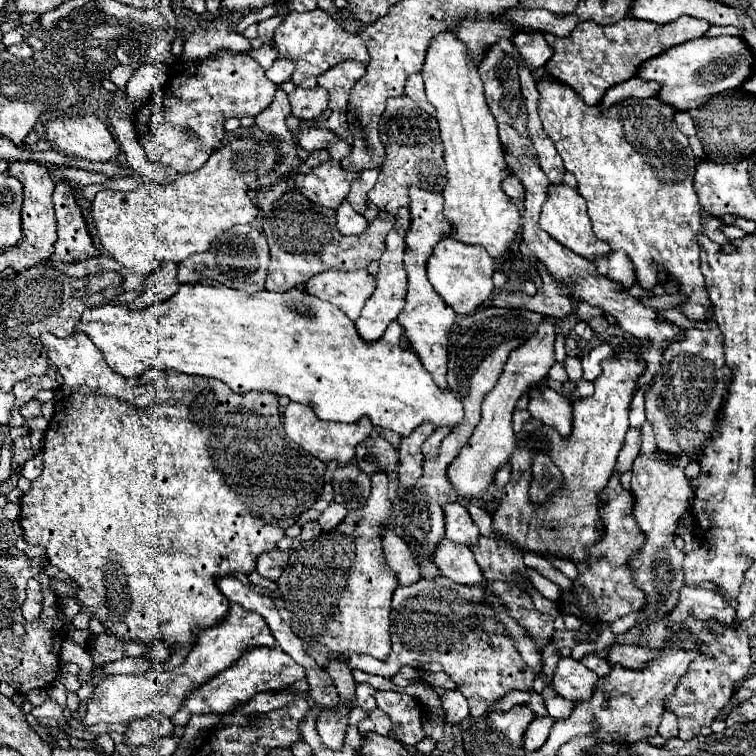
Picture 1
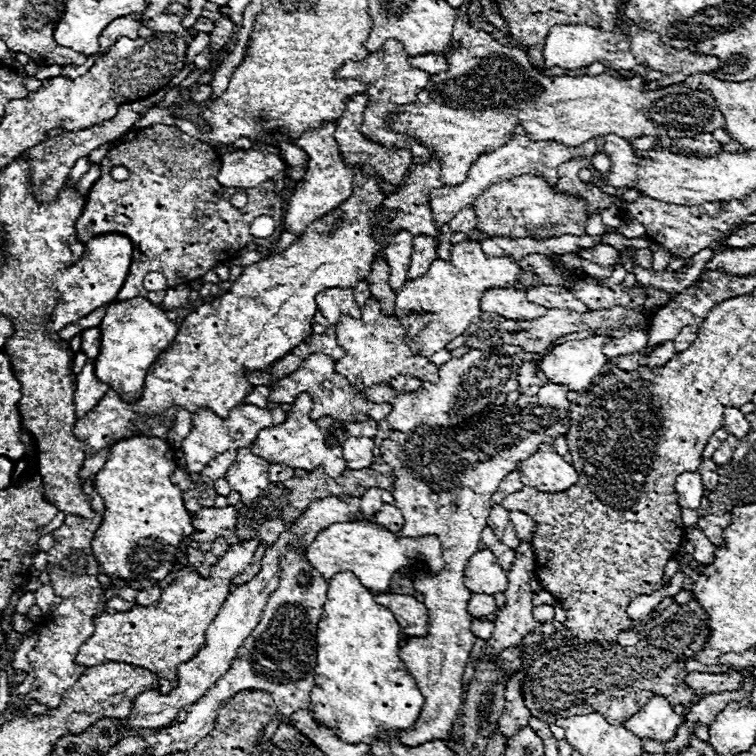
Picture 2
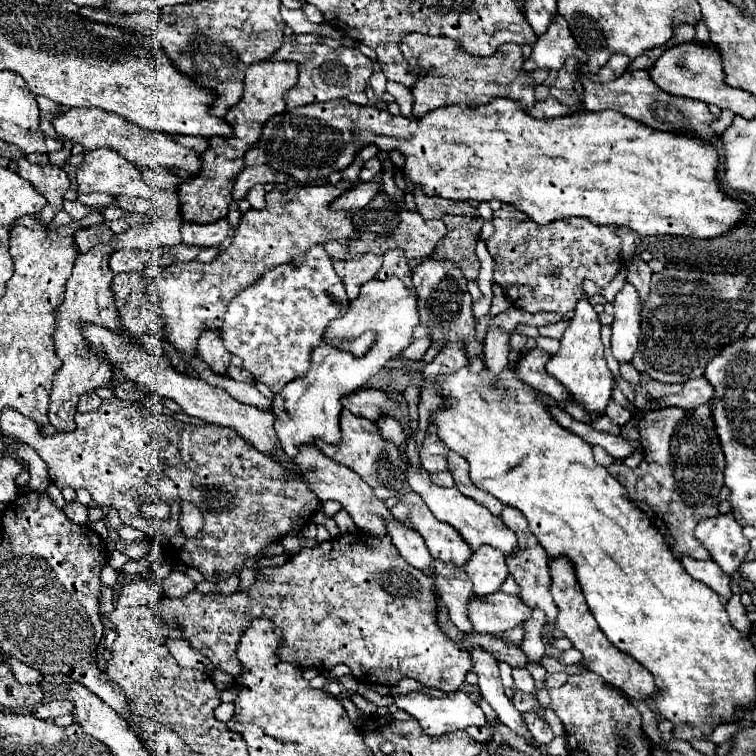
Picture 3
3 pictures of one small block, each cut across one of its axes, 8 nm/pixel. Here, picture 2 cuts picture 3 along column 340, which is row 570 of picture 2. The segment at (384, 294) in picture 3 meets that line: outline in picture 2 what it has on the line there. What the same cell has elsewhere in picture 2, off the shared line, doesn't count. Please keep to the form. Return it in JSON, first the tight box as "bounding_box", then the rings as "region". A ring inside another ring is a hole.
{"bounding_box":[306,522,440,592],"region":[[[346,522],[346,524],[332,524],[318,534],[318,538],[308,546],[306,558],[308,562],[326,578],[330,580],[336,572],[350,570],[354,572],[360,582],[376,592],[386,592],[390,588],[390,580],[394,572],[404,570],[410,574],[410,558],[424,556],[428,566],[436,572],[440,568],[440,542],[436,536],[424,536],[420,540],[414,538],[396,538],[384,528],[374,526],[372,522]]]}

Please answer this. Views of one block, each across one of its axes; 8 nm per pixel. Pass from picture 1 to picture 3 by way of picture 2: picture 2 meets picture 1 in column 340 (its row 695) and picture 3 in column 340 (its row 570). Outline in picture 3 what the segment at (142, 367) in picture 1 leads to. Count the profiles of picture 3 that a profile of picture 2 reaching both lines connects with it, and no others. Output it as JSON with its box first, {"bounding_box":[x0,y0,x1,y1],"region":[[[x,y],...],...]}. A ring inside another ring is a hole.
{"bounding_box":[340,330,376,356],"region":[[[370,330],[370,332],[364,332],[362,336],[358,336],[354,340],[344,340],[340,344],[340,350],[348,350],[350,354],[362,356],[362,354],[366,354],[370,350],[370,346],[374,344],[374,340],[376,340],[376,332]]]}

